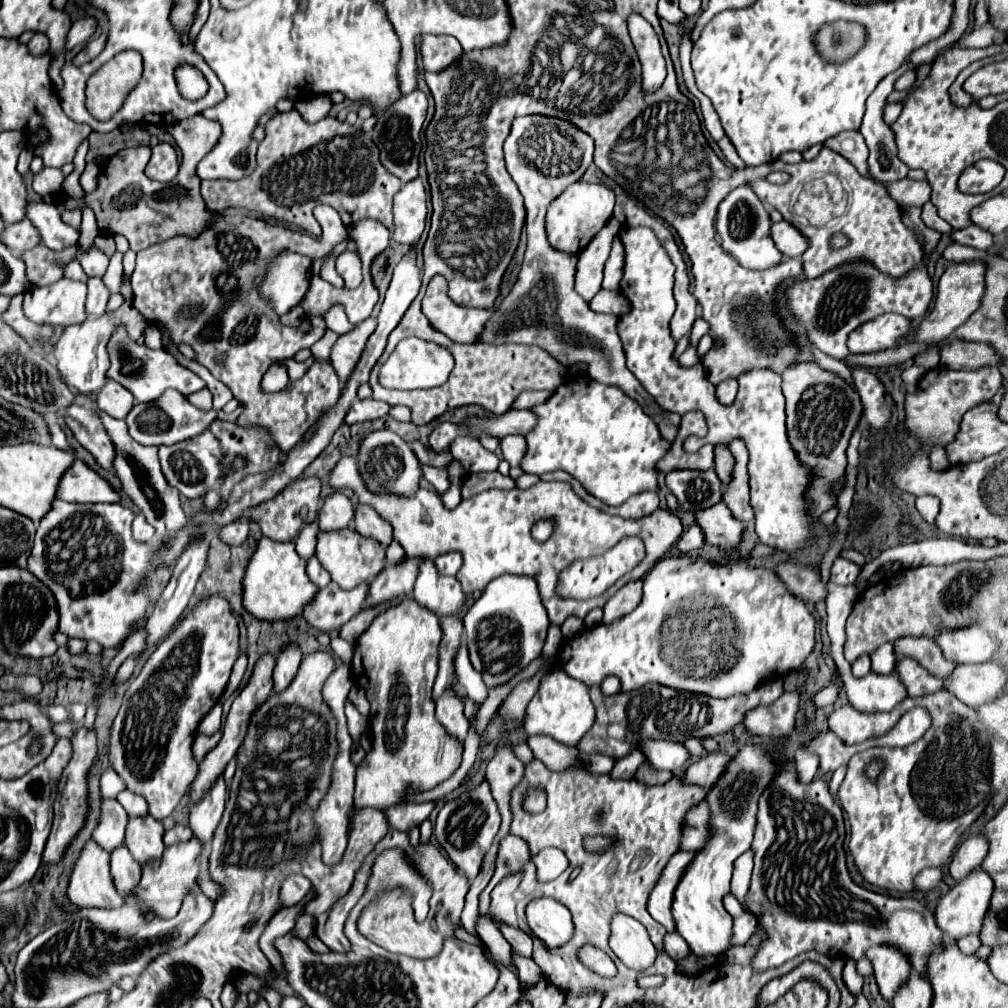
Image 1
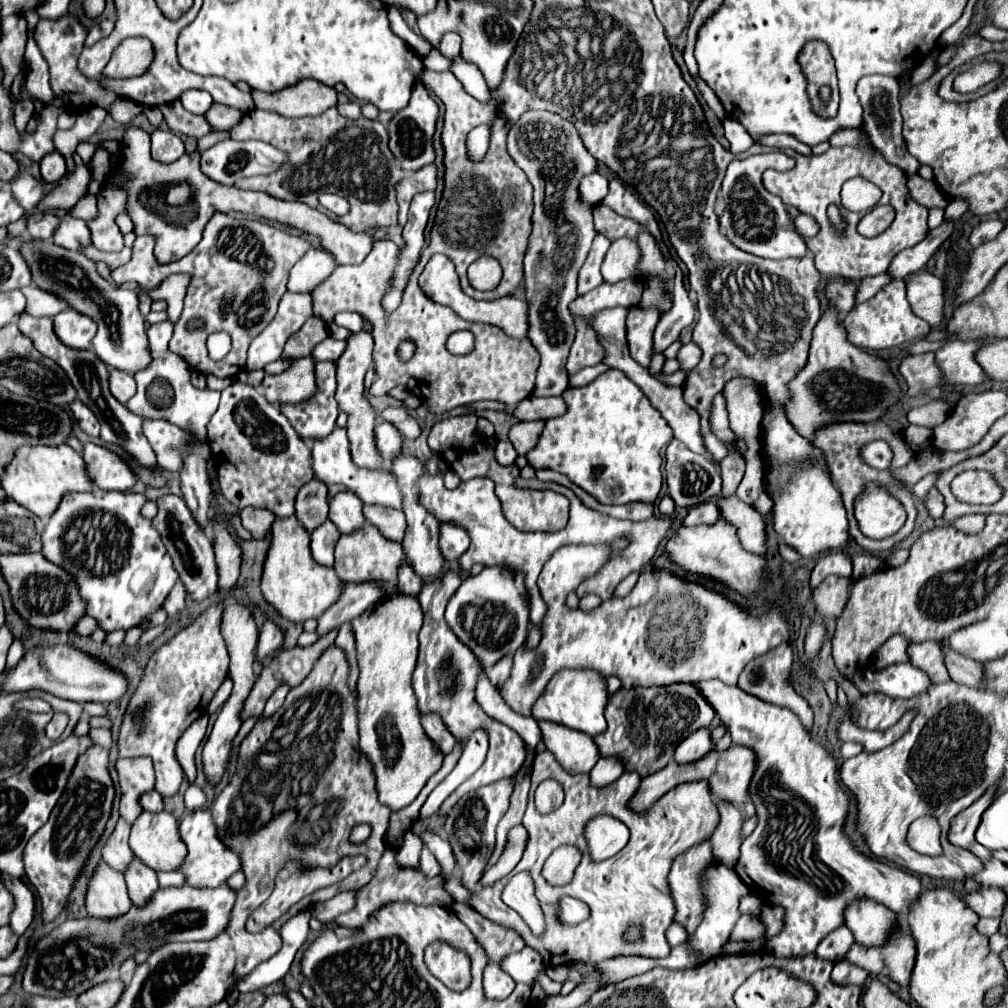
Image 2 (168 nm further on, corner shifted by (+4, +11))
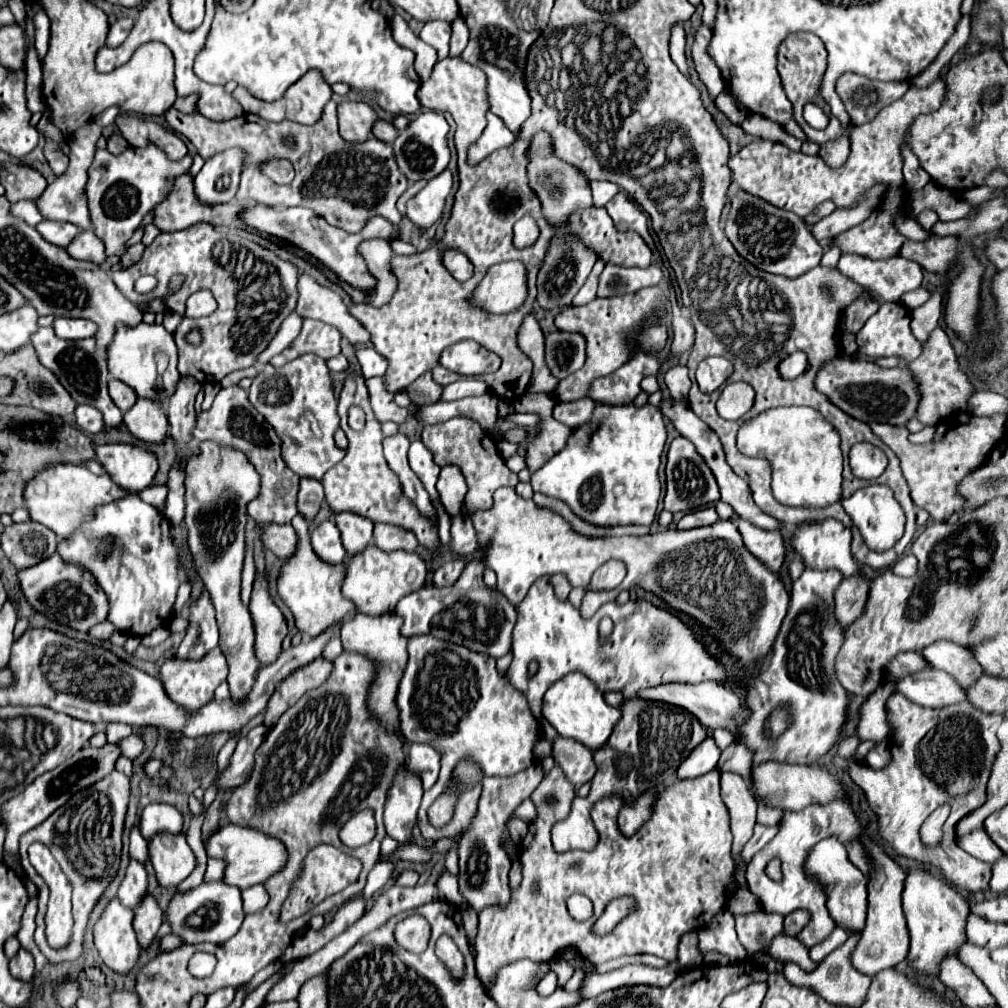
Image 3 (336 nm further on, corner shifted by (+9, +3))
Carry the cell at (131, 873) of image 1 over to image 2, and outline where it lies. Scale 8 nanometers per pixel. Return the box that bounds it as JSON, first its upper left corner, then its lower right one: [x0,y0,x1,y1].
[123,858,157,906]

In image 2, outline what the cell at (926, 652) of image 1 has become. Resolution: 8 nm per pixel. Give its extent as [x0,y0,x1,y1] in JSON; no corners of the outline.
[941,642,983,688]

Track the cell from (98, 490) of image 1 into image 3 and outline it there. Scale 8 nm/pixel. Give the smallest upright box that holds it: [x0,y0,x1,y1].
[96,444,158,492]

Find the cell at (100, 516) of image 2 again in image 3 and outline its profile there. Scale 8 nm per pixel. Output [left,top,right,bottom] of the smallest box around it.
[58,494,178,636]

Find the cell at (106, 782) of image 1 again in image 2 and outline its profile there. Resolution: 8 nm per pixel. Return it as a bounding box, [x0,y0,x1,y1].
[115,758,155,824]

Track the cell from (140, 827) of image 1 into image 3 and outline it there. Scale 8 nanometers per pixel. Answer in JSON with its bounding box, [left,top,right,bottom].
[148,832,198,888]

